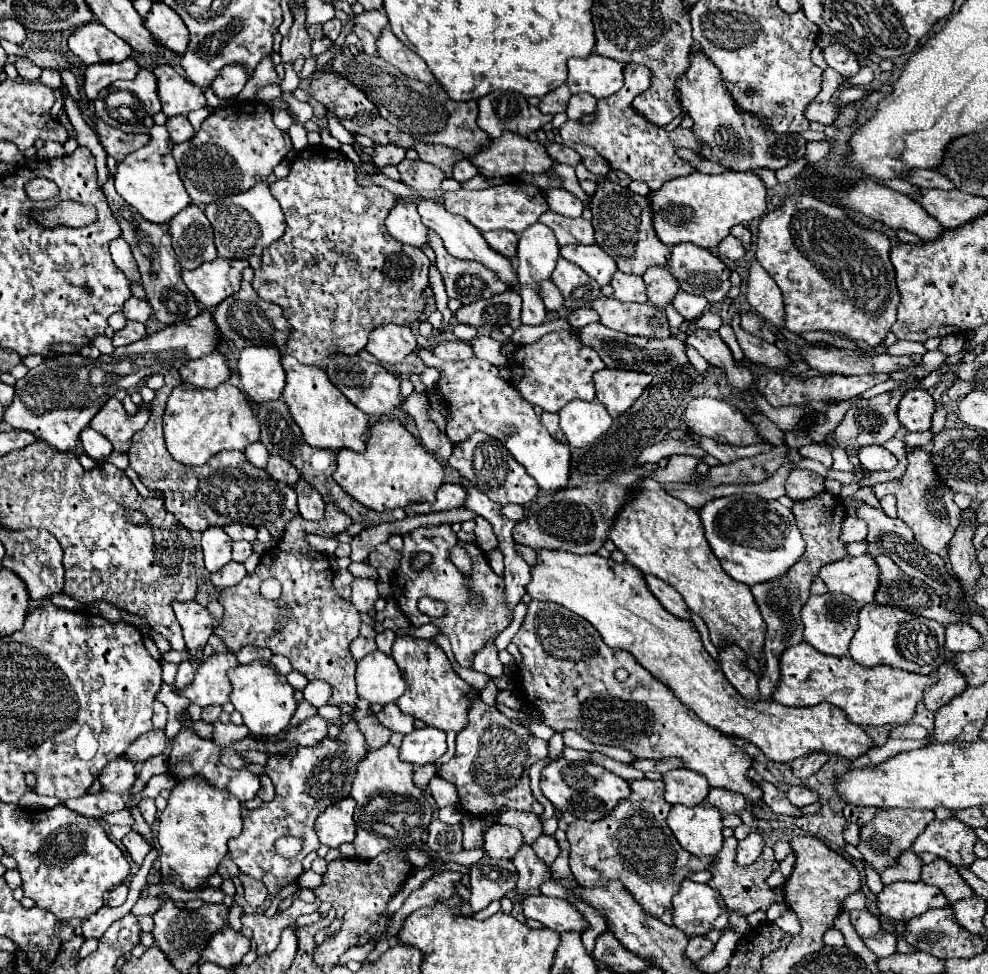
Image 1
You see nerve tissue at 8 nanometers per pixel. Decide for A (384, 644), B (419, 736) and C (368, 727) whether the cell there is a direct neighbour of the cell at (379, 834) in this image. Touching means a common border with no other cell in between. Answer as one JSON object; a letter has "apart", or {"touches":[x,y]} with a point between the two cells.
{"A":"apart","B":{"touches":[403,760]},"C":{"touches":[378,748]}}

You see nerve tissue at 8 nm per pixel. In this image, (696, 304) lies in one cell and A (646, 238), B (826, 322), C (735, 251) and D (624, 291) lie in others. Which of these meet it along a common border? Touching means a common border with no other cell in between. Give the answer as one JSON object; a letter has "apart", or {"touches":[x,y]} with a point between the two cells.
{"A":"apart","B":"apart","C":"apart","D":"apart"}

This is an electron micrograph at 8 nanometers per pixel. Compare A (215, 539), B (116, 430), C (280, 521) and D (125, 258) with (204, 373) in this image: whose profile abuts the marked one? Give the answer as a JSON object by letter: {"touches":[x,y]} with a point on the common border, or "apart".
{"A":"apart","B":"apart","C":{"touches":[180,376]},"D":"apart"}

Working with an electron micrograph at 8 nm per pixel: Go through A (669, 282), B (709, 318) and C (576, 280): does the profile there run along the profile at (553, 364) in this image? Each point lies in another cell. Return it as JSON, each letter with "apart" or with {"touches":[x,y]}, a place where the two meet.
{"A":"apart","B":"apart","C":"apart"}

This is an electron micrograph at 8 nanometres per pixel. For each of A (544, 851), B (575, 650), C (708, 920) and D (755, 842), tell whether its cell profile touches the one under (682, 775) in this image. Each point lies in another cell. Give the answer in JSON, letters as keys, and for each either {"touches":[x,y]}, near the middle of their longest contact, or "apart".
{"A":"apart","B":{"touches":[700,774]},"C":"apart","D":"apart"}

